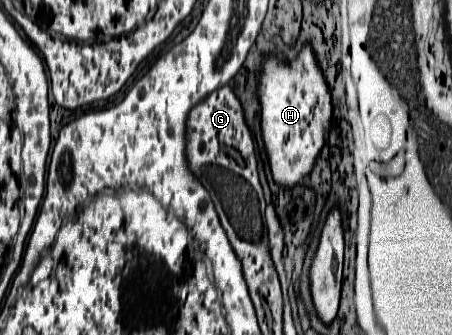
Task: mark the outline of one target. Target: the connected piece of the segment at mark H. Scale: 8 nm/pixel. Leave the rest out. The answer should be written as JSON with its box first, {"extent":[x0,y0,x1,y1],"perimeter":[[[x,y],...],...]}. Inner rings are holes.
{"extent":[258,44,332,186],"perimeter":[[[306,44],[292,64],[280,64],[276,58],[268,58],[262,66],[258,96],[262,104],[262,136],[274,180],[282,186],[294,186],[312,170],[332,116],[330,90],[316,64],[312,48]]]}

